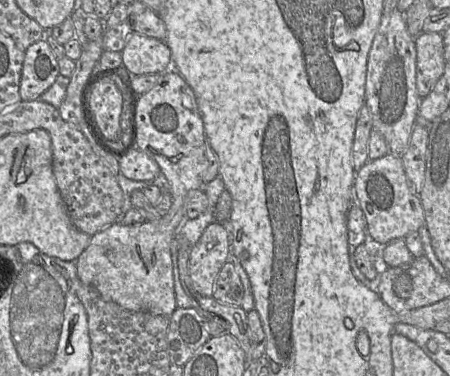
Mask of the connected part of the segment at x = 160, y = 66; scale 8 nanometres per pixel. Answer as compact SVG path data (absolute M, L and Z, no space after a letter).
M132 32L120 53L129 75L162 74L172 68L172 54L165 40Z

